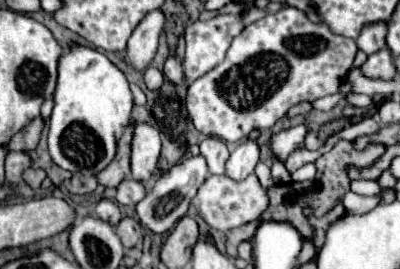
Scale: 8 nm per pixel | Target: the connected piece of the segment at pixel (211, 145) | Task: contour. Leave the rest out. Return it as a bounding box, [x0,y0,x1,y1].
[200,137,230,175]

